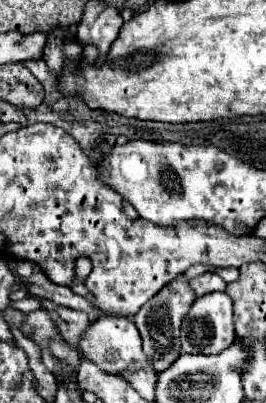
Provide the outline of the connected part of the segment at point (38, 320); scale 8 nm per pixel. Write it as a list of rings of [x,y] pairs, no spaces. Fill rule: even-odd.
[[[38,309],[34,313],[28,313],[24,323],[22,323],[22,333],[36,341],[44,351],[50,345],[50,339],[58,333],[58,327],[52,323],[52,319],[48,317],[48,313],[44,309]]]

